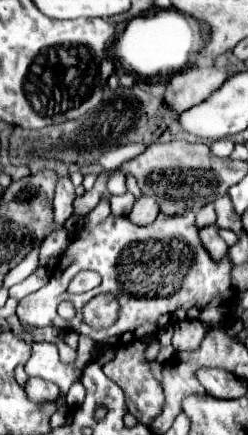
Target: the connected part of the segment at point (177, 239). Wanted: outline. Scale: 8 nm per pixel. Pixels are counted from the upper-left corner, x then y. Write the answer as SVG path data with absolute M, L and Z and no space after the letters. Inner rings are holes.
M184 210L182 214L168 216L158 214L158 218L144 228L132 226L126 216L108 216L96 230L82 230L66 252L58 258L58 264L52 272L50 282L28 294L18 302L16 316L20 322L32 328L54 326L60 330L72 330L84 336L90 336L100 346L120 348L134 340L140 340L144 334L154 334L168 324L176 324L182 320L200 320L200 322L218 322L226 318L230 310L224 310L224 302L228 308L232 304L232 282L230 282L232 264L228 258L222 262L212 262L204 246L200 246L196 214L192 210ZM80 270L92 270L102 276L102 284L94 288L94 292L86 294L70 294L68 284ZM96 294L114 294L120 304L118 318L110 328L92 328L86 326L82 318L82 308ZM68 300L76 306L76 316L72 320L64 320L56 314L56 306Z

